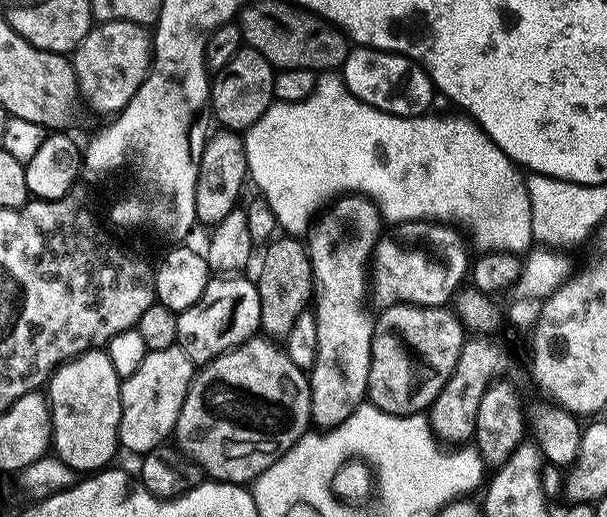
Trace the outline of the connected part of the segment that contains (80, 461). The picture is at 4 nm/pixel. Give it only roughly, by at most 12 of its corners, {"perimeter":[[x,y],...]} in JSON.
{"perimeter":[[103,348],[51,375],[53,450],[76,472],[112,465],[120,385]]}

